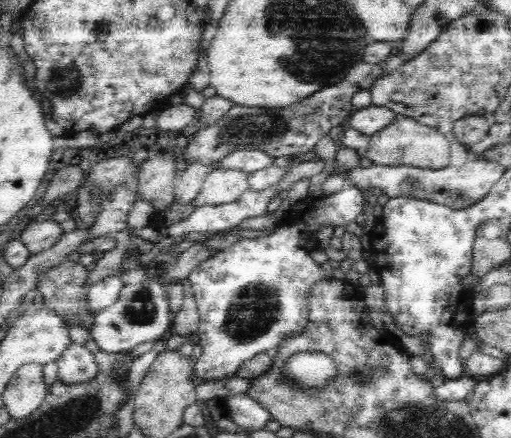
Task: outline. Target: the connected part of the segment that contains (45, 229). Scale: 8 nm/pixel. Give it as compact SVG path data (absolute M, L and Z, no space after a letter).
M50 220L45 222L32 221L21 234L20 242L25 245L32 255L51 249L64 232L60 224Z

